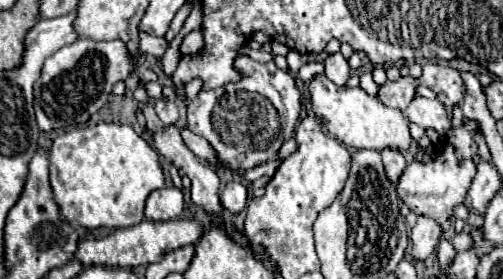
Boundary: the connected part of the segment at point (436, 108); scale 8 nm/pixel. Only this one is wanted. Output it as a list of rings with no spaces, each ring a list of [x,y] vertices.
[[[416,97],[408,107],[406,107],[406,117],[420,125],[422,129],[434,129],[440,135],[446,135],[450,131],[450,121],[446,115],[444,105],[438,99],[426,99],[426,97]]]

